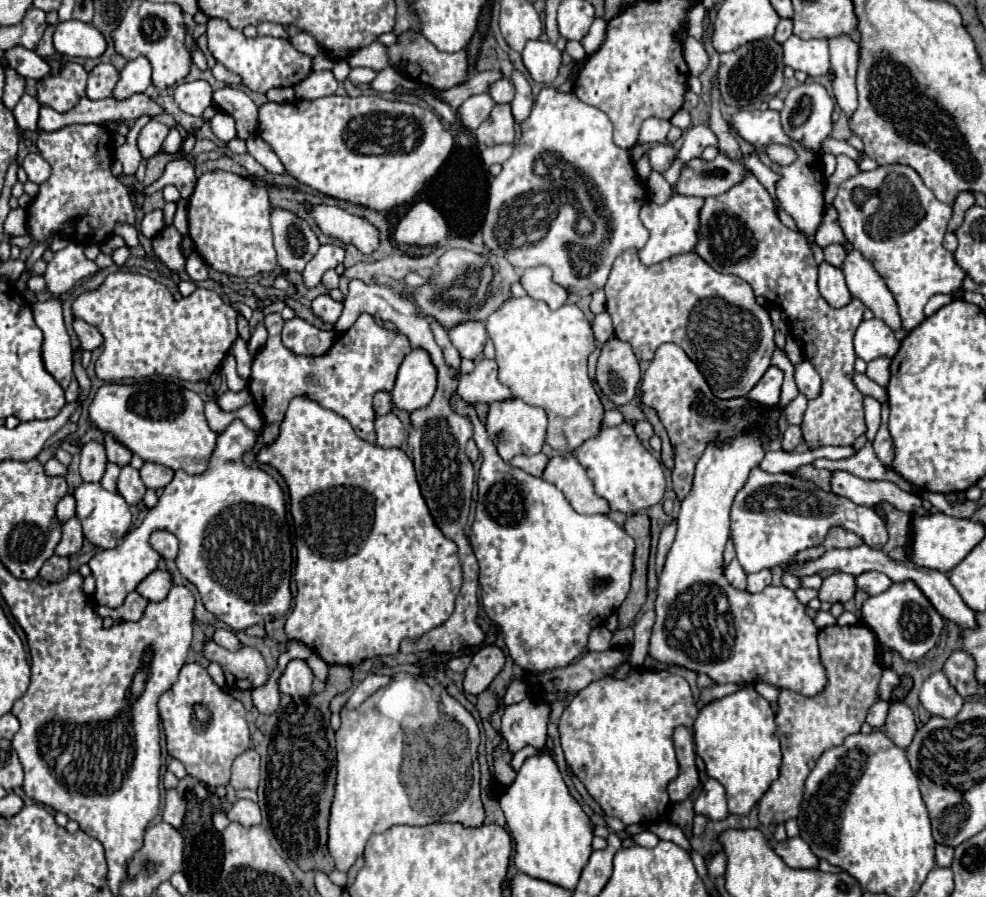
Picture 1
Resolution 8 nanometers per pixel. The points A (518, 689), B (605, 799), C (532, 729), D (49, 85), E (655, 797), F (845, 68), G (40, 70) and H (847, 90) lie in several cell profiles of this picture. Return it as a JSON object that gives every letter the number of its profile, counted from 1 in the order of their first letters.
{"A":1,"B":2,"C":3,"D":4,"E":2,"F":5,"G":6,"H":5}

